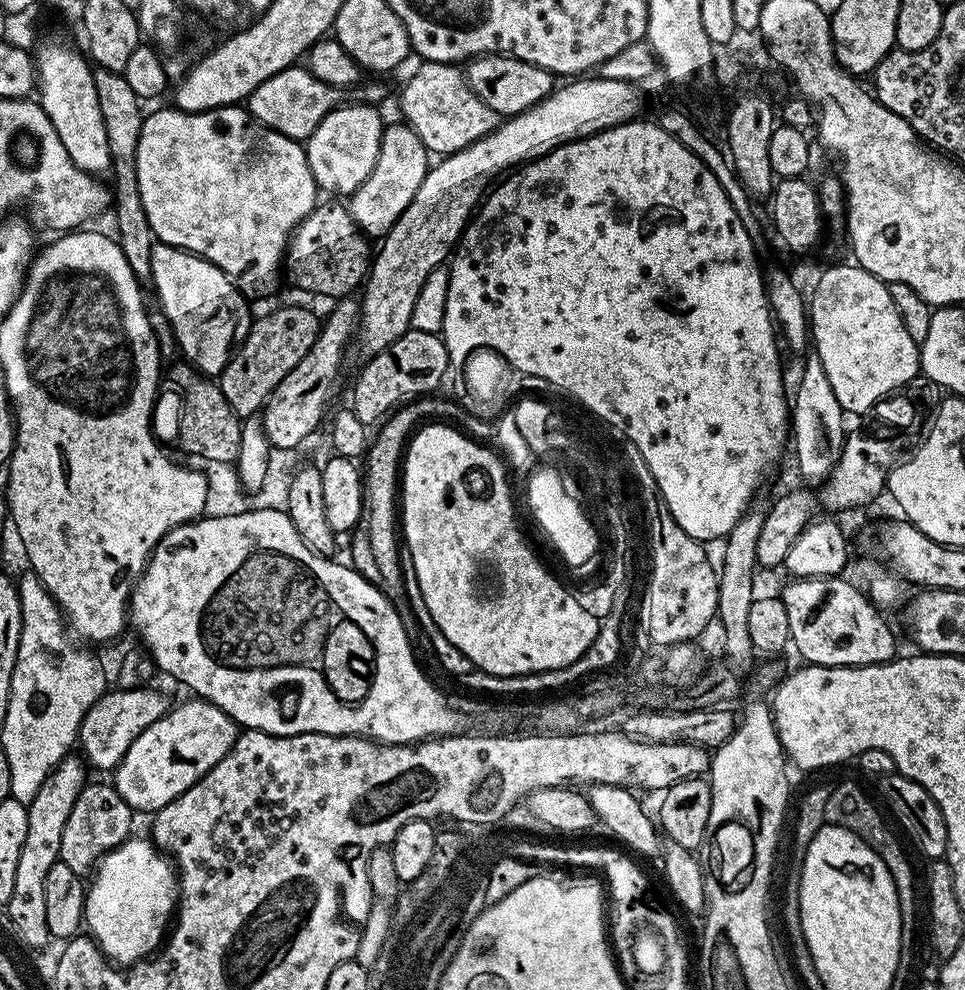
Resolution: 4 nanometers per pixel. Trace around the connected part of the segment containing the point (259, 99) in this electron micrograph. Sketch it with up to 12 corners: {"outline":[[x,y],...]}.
{"outline":[[285,66],[248,95],[257,124],[307,141],[346,96]]}

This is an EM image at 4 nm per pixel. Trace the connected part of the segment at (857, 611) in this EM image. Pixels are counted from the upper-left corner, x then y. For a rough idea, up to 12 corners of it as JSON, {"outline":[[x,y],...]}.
{"outline":[[839,575],[787,581],[805,665],[897,659],[885,613]]}

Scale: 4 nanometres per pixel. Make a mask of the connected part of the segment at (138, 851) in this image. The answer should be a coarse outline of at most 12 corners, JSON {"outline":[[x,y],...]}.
{"outline":[[151,839],[103,856],[83,927],[116,966],[161,947],[175,863]]}

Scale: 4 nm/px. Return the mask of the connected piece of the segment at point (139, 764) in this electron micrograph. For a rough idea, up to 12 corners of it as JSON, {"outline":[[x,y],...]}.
{"outline":[[208,700],[142,730],[114,769],[137,813],[155,814],[234,746]]}

